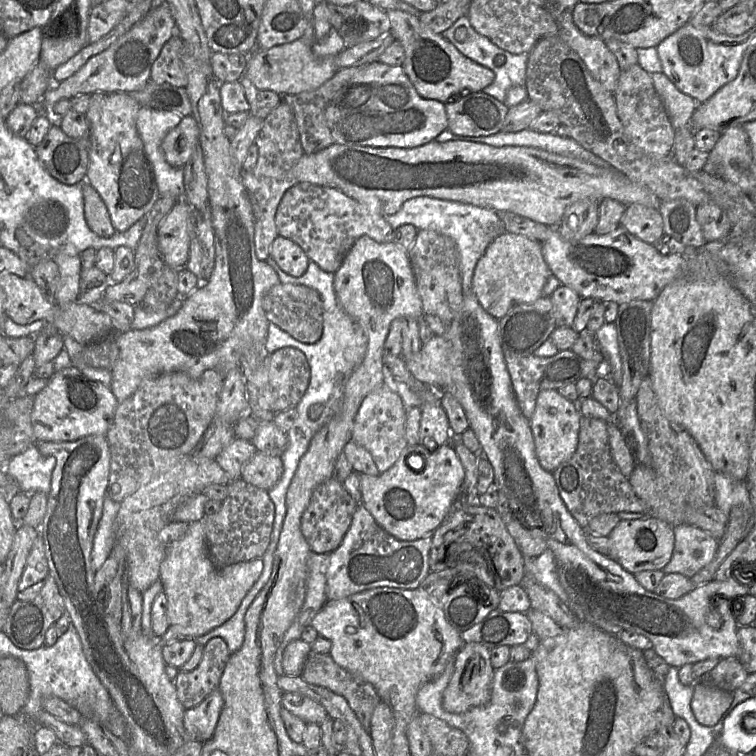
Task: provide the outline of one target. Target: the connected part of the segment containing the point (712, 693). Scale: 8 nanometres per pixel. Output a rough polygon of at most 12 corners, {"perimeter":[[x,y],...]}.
{"perimeter":[[694,685],[691,709],[714,726],[730,708],[733,692]]}

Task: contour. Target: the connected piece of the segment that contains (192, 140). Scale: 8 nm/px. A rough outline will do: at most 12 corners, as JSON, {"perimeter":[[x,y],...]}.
{"perimeter":[[185,116],[164,137],[166,161],[184,168],[200,128]]}

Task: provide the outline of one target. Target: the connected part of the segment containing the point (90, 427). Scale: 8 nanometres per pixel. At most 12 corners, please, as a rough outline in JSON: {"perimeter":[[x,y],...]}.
{"perimeter":[[73,367],[34,396],[37,442],[106,436],[119,401]]}

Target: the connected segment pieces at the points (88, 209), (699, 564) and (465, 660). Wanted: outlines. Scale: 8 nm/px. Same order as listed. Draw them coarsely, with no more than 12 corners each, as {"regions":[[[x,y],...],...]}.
{"regions":[[[82,183],[84,216],[102,238],[116,233],[96,190]],[[688,524],[673,528],[662,571],[690,579],[712,561],[719,541]],[[464,643],[443,707],[463,713],[490,701],[490,649]]]}

